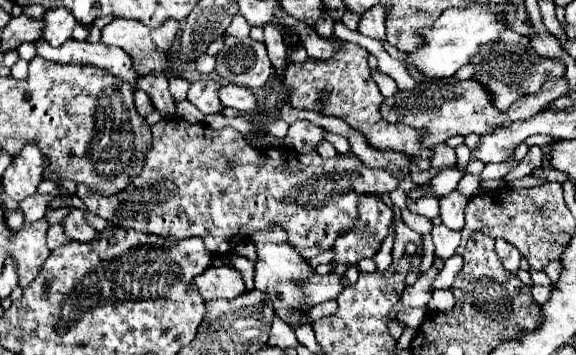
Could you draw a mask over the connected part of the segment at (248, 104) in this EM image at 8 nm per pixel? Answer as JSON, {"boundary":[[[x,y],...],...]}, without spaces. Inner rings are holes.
{"boundary":[[[225,84],[219,92],[221,102],[229,108],[241,110],[241,112],[251,112],[257,106],[257,98],[251,90],[243,88],[243,86],[235,86],[235,84]]]}

